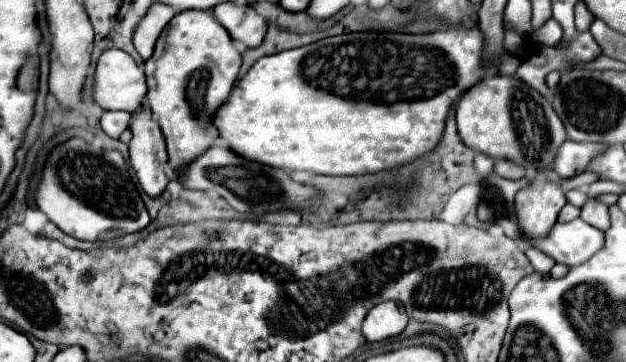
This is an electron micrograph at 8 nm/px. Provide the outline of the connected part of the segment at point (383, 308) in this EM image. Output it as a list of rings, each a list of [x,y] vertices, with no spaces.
[[[383,302],[373,306],[363,322],[363,336],[369,342],[381,342],[401,334],[407,326],[405,310],[395,302]]]

